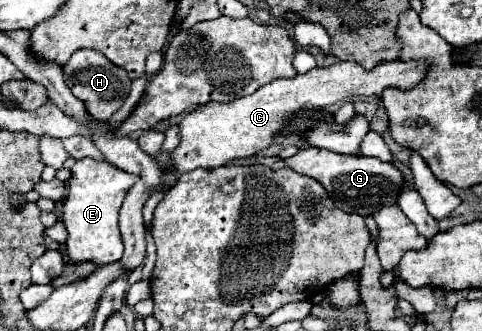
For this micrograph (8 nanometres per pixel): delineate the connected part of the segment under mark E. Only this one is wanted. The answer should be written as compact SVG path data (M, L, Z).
M80 159L72 167L72 177L68 181L68 193L62 207L62 223L68 231L66 253L70 263L94 263L104 267L108 263L120 261L124 253L124 243L118 231L118 211L128 189L138 181L138 175L124 173L106 161Z

